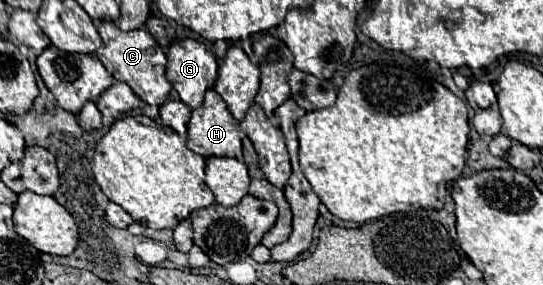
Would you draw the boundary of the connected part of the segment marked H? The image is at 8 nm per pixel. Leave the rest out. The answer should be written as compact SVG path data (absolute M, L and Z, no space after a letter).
M207 90L205 102L197 110L191 112L187 134L189 134L187 148L203 158L213 158L213 156L231 156L231 158L239 158L239 160L243 158L239 122L231 116L231 112L227 110L227 104L215 90Z

